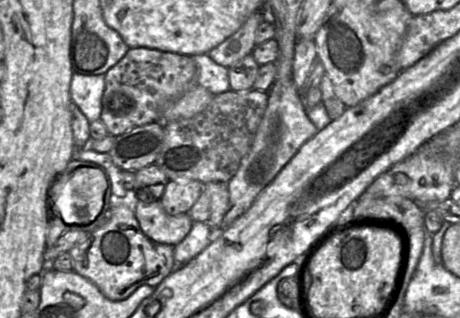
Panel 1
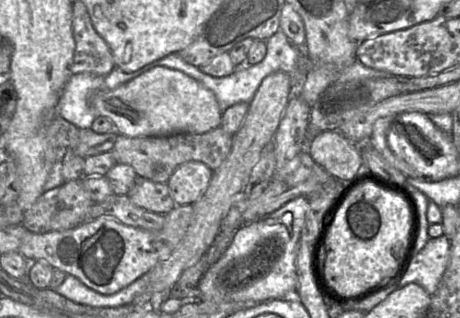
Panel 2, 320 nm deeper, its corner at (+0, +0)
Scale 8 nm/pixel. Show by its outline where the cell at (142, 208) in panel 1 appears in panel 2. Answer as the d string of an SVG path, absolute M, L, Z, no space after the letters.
M139 176L128 196L136 206L161 215L170 213L176 206L167 183L153 182Z

